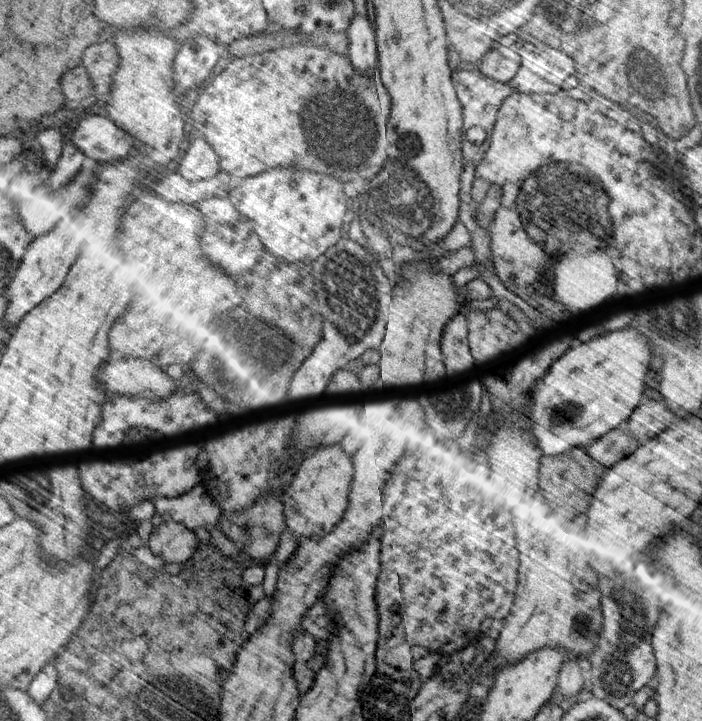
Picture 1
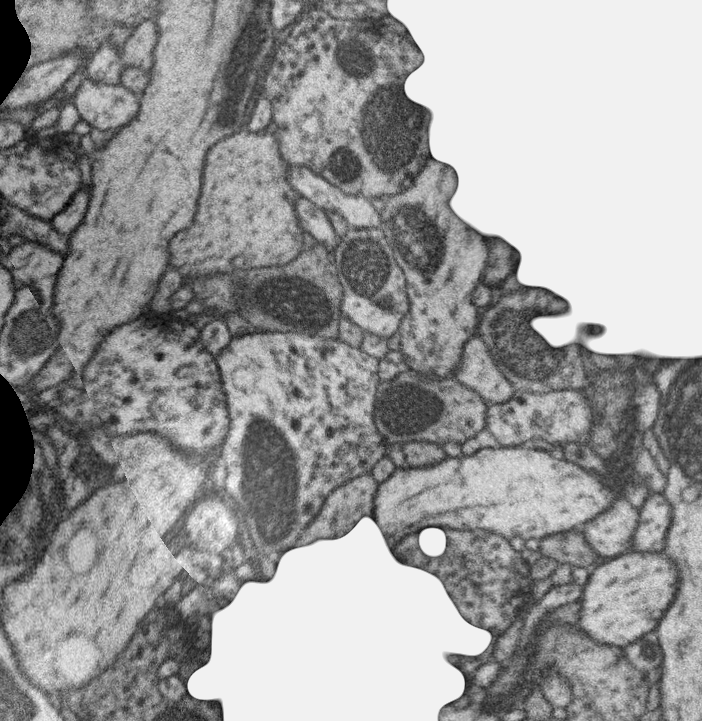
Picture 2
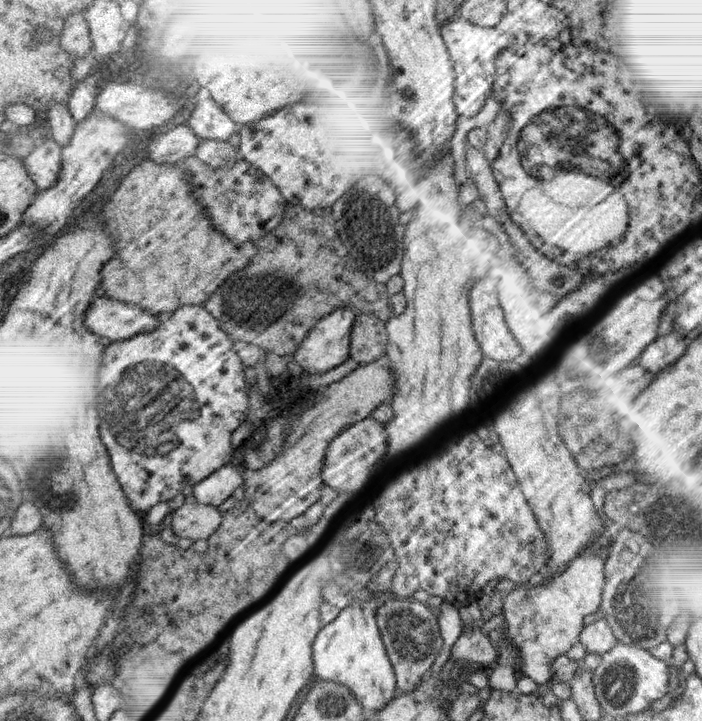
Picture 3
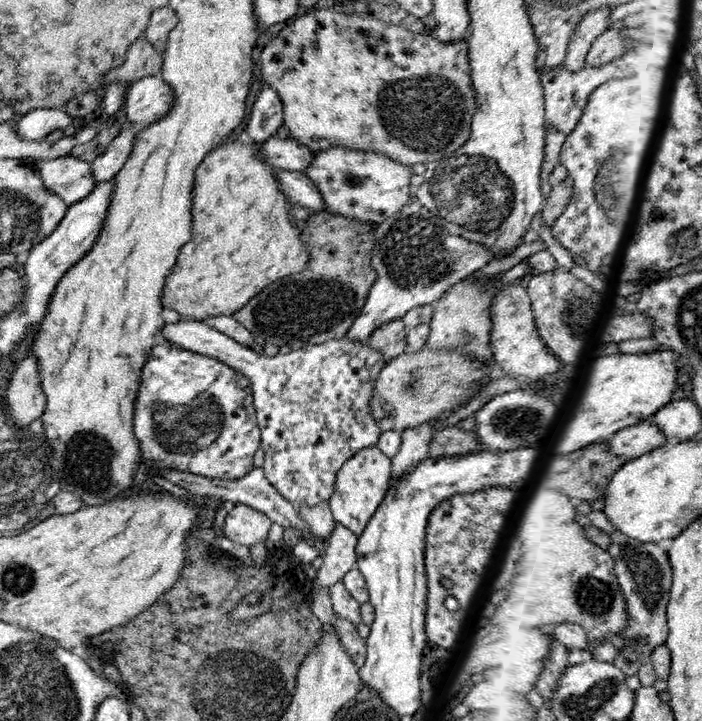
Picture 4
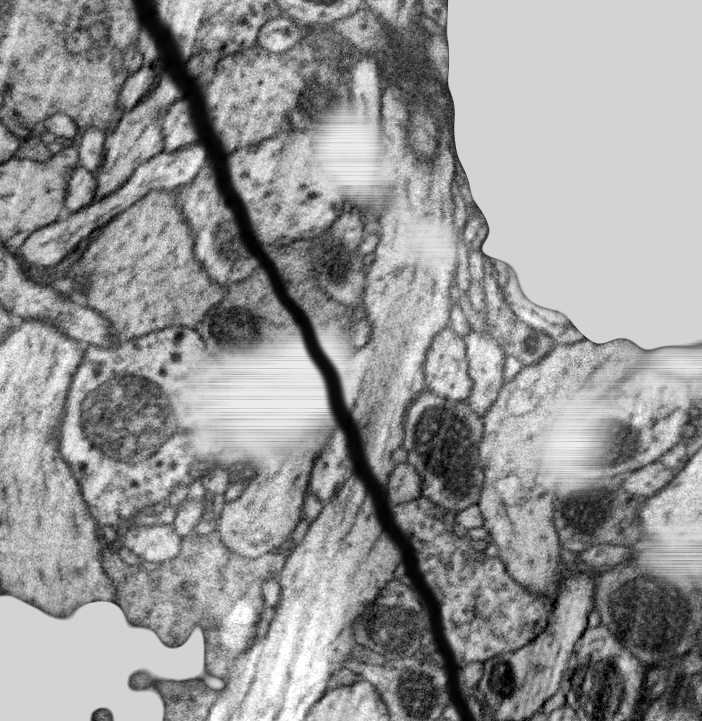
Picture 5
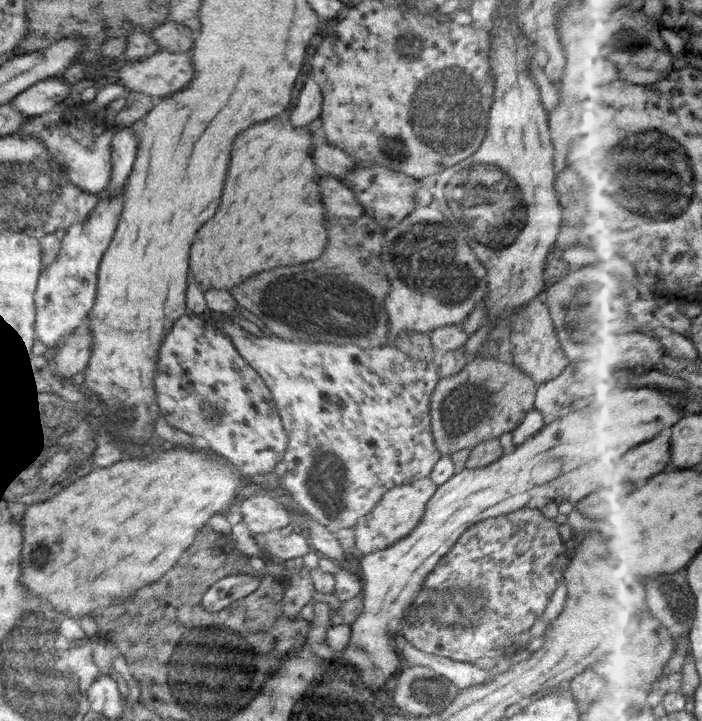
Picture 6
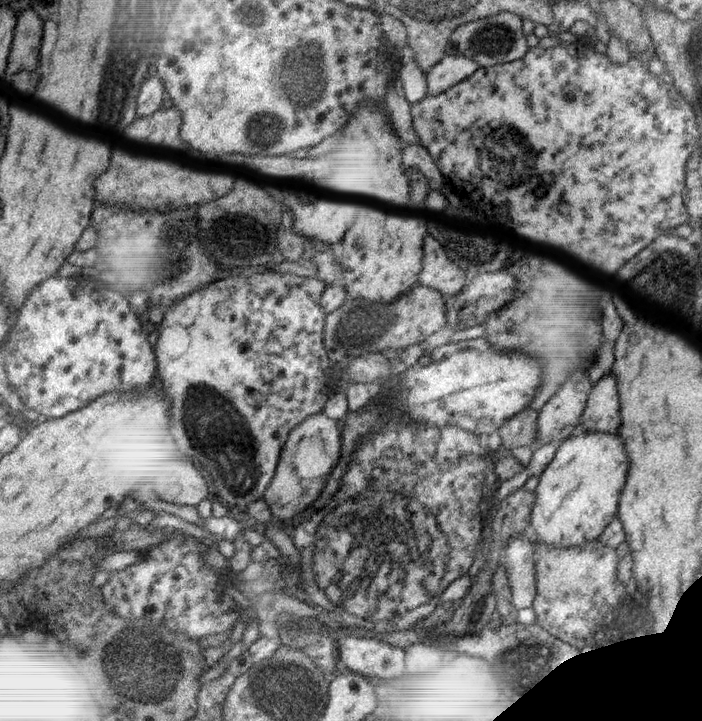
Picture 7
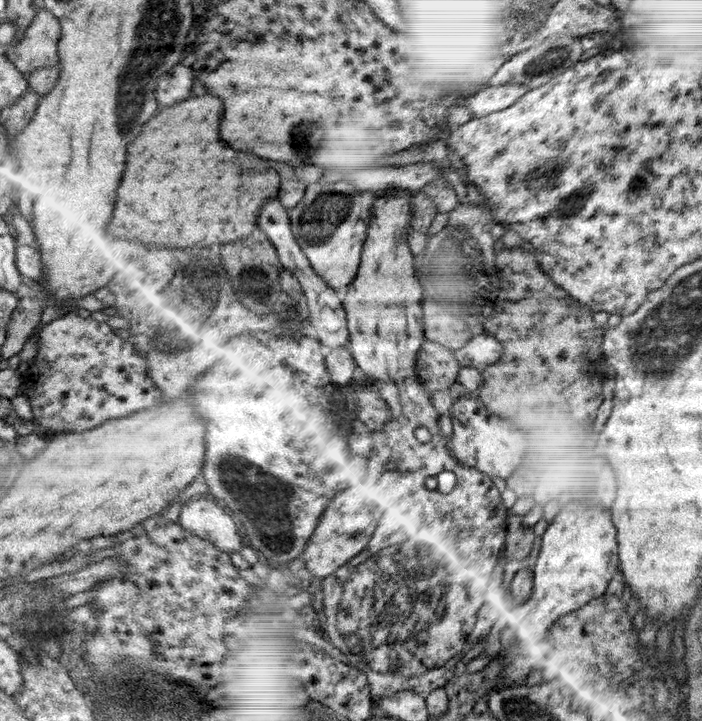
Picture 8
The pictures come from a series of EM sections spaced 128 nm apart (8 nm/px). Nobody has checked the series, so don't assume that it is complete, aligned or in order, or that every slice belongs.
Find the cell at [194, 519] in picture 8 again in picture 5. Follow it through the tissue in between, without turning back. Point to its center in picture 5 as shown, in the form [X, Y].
[156, 544]

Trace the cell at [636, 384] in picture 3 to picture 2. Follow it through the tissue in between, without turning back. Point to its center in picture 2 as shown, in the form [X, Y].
[610, 536]

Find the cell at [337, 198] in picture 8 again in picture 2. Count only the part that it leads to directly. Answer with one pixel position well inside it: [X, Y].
[374, 286]

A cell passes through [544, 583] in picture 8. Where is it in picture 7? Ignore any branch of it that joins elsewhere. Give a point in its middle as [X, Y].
[579, 496]

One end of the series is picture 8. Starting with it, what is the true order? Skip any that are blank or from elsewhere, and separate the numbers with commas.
8, 7, 2, 6, 4, 1, 3, 5

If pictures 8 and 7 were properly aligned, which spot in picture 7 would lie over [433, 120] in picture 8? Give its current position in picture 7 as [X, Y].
[390, 86]

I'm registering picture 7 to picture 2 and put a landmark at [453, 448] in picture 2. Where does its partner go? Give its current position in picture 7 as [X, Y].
[405, 359]

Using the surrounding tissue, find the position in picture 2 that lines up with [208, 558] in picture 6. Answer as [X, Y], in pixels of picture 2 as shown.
[165, 637]

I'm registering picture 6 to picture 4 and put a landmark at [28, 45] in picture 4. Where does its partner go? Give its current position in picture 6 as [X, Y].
[41, 10]

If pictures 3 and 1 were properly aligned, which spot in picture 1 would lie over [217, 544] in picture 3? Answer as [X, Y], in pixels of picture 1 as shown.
[182, 573]

